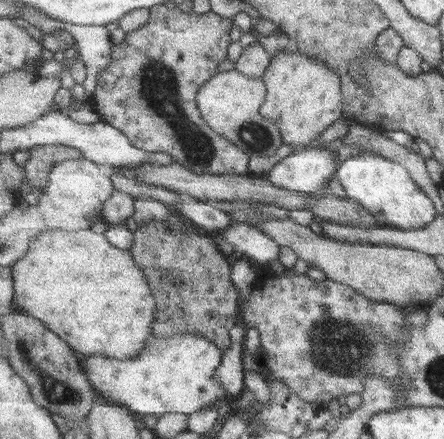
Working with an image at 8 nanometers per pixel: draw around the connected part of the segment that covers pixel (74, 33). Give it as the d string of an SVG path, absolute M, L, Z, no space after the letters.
M64 23L67 37L79 47L81 59L87 68L87 80L82 85L91 96L96 91L97 77L112 59L110 31L104 25L77 25Z

